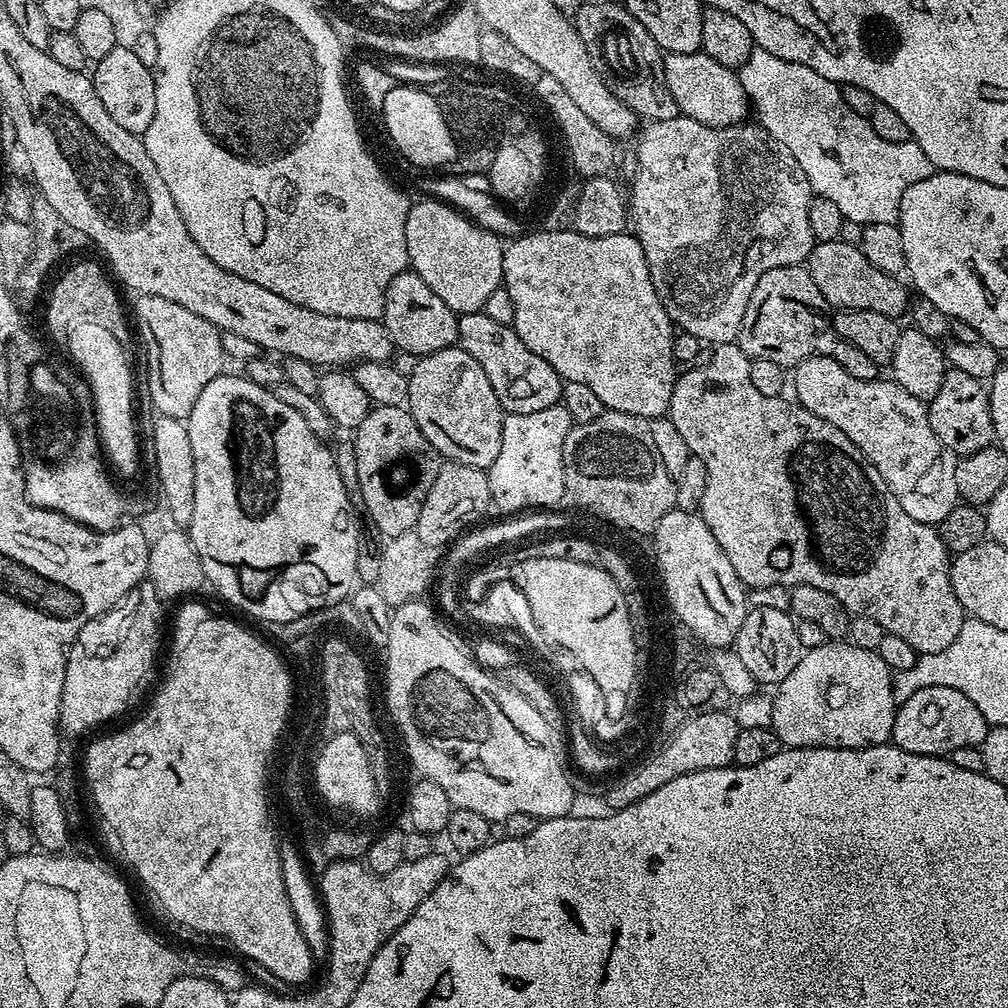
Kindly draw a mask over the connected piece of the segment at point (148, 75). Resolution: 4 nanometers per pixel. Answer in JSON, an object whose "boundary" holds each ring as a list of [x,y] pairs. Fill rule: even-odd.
{"boundary":[[[118,46],[110,50],[106,58],[95,61],[90,72],[90,79],[98,98],[102,98],[102,106],[106,106],[110,118],[114,118],[118,126],[130,130],[130,134],[143,137],[150,122],[154,122],[156,109],[156,77],[153,69],[147,68],[139,60],[138,54],[134,54],[132,47]]]}

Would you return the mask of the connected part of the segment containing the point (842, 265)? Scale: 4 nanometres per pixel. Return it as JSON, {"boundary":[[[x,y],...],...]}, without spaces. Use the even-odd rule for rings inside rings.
{"boundary":[[[840,239],[813,243],[806,267],[810,278],[814,278],[814,283],[818,285],[822,298],[826,298],[833,309],[850,312],[874,310],[874,314],[886,314],[893,318],[900,318],[903,312],[905,315],[909,311],[909,285],[904,285],[900,276],[891,276],[877,270],[857,245],[847,244]]]}

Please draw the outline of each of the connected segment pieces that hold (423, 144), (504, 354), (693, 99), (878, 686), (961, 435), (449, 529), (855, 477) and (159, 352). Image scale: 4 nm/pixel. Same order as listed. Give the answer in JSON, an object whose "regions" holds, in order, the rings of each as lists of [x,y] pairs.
{"regions":[[[[397,86],[386,94],[382,109],[384,124],[392,144],[412,164],[420,168],[436,168],[439,164],[450,165],[457,159],[456,140],[452,137],[441,101],[431,96],[431,91],[420,86]]],[[[483,310],[465,312],[458,319],[458,334],[460,335],[459,347],[464,348],[466,354],[470,354],[470,358],[474,358],[478,366],[482,366],[482,370],[486,370],[486,378],[490,378],[490,386],[494,386],[494,394],[498,394],[498,402],[505,413],[537,413],[538,410],[545,410],[547,407],[554,407],[561,403],[564,381],[556,373],[554,366],[546,362],[546,358],[538,358],[538,354],[534,354],[534,350],[530,350],[530,346],[526,346],[522,338],[518,338],[513,325],[494,322],[494,318],[487,316]]],[[[703,50],[694,54],[667,53],[664,57],[666,86],[678,102],[681,116],[689,116],[706,126],[721,128],[727,124],[742,124],[749,119],[750,101],[739,75],[733,69],[714,62]]],[[[829,642],[817,648],[809,648],[805,651],[804,657],[798,662],[798,666],[794,666],[794,670],[790,670],[790,674],[786,674],[784,681],[775,689],[772,696],[773,722],[771,729],[778,734],[781,745],[789,748],[866,748],[874,744],[889,743],[892,738],[892,727],[894,726],[894,718],[898,707],[897,702],[894,700],[892,678],[892,669],[886,666],[886,662],[882,662],[882,658],[876,651],[862,650],[857,644]]],[[[952,368],[945,371],[942,387],[932,400],[927,401],[930,430],[938,438],[941,449],[956,452],[957,457],[969,456],[983,448],[991,448],[996,431],[992,421],[992,401],[990,392],[981,381],[970,378],[962,370]]],[[[455,462],[441,463],[438,478],[434,478],[434,486],[430,486],[430,494],[426,494],[426,502],[422,502],[422,514],[418,514],[418,522],[414,530],[418,534],[418,538],[422,538],[422,542],[426,542],[428,548],[439,550],[442,547],[441,549],[443,549],[463,536],[473,526],[479,525],[484,520],[483,516],[489,515],[491,502],[490,482],[485,469]]],[[[739,343],[718,344],[711,349],[711,352],[712,357],[705,364],[697,363],[677,375],[667,415],[674,430],[678,430],[682,442],[688,447],[689,453],[706,466],[706,491],[702,494],[698,514],[706,522],[706,526],[710,526],[710,534],[718,538],[722,554],[730,558],[730,566],[734,566],[734,574],[738,574],[745,589],[779,584],[816,586],[829,594],[834,594],[849,613],[874,618],[874,622],[878,622],[878,626],[882,626],[887,635],[903,638],[908,645],[914,646],[918,654],[934,654],[946,650],[946,646],[950,646],[950,642],[958,638],[958,630],[962,630],[966,613],[958,602],[954,586],[950,582],[952,569],[950,553],[942,542],[939,531],[931,524],[918,522],[918,518],[910,518],[910,514],[902,510],[902,502],[892,493],[890,486],[886,486],[882,474],[878,474],[878,470],[869,462],[866,454],[862,454],[862,450],[858,450],[858,446],[854,446],[854,442],[850,442],[850,438],[846,438],[846,434],[842,434],[838,426],[818,418],[813,412],[807,412],[791,399],[788,401],[788,398],[779,396],[766,398],[766,394],[761,394],[754,386],[754,382],[750,382],[750,357],[742,351]]],[[[137,295],[135,299],[134,324],[139,339],[140,336],[144,339],[144,352],[148,355],[148,396],[159,415],[187,421],[190,410],[194,410],[194,402],[198,402],[198,394],[202,394],[202,390],[206,390],[206,386],[210,386],[210,382],[214,382],[214,378],[225,371],[226,357],[220,341],[221,331],[206,322],[206,318],[198,318],[194,310],[186,310],[186,306],[178,306],[178,302],[170,302],[170,298]]]]}

